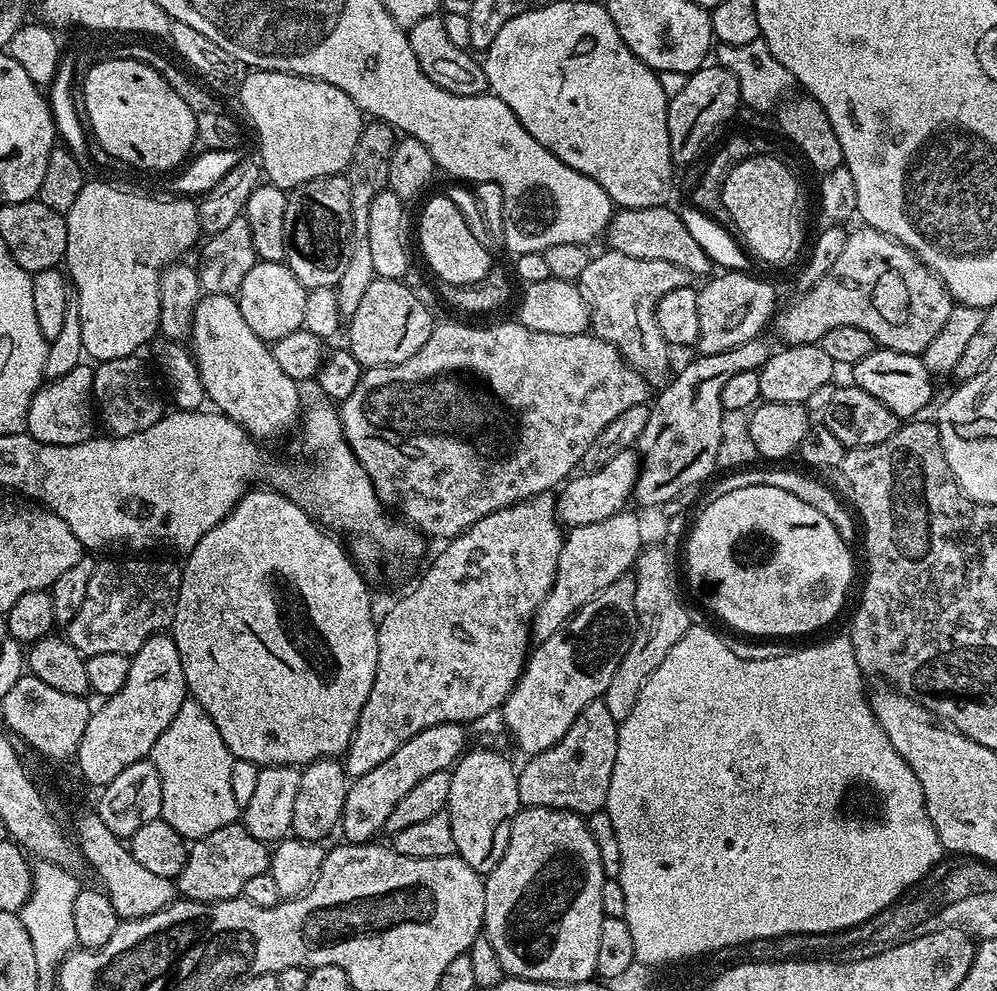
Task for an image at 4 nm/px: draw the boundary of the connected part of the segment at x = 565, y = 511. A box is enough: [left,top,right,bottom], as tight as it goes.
[556,450,641,529]

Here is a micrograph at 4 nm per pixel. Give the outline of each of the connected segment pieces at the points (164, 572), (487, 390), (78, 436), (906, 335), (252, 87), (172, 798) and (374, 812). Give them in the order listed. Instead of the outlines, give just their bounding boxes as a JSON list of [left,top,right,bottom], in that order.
[[66,560,181,658],[338,322,649,542],[26,362,95,446],[774,226,954,356],[240,70,366,190],[150,698,242,842],[338,724,469,844]]

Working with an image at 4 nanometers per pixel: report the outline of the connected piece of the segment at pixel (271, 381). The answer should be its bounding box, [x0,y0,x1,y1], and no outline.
[190,294,301,437]

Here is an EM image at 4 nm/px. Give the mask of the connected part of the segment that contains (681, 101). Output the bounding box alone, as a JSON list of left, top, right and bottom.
[667,66,741,166]

